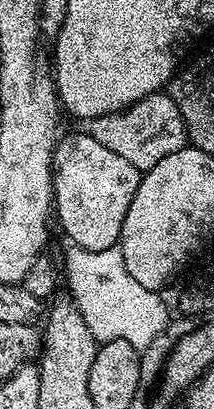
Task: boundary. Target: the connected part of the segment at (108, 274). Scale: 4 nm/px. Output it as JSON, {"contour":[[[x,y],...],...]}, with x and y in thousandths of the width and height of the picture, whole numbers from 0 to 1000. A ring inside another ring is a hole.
{"contour":[[[500,599],[477,614],[416,614],[388,604],[332,601],[308,623],[308,663],[299,653],[299,692],[327,699],[322,729],[374,756],[393,785],[411,785],[411,804],[430,804],[430,824],[463,841],[505,834],[598,834],[598,844],[678,853],[710,844],[762,817],[776,800],[776,751],[757,743],[757,721],[710,707],[673,707],[617,667],[598,667],[598,648],[579,648],[565,601]]]}

